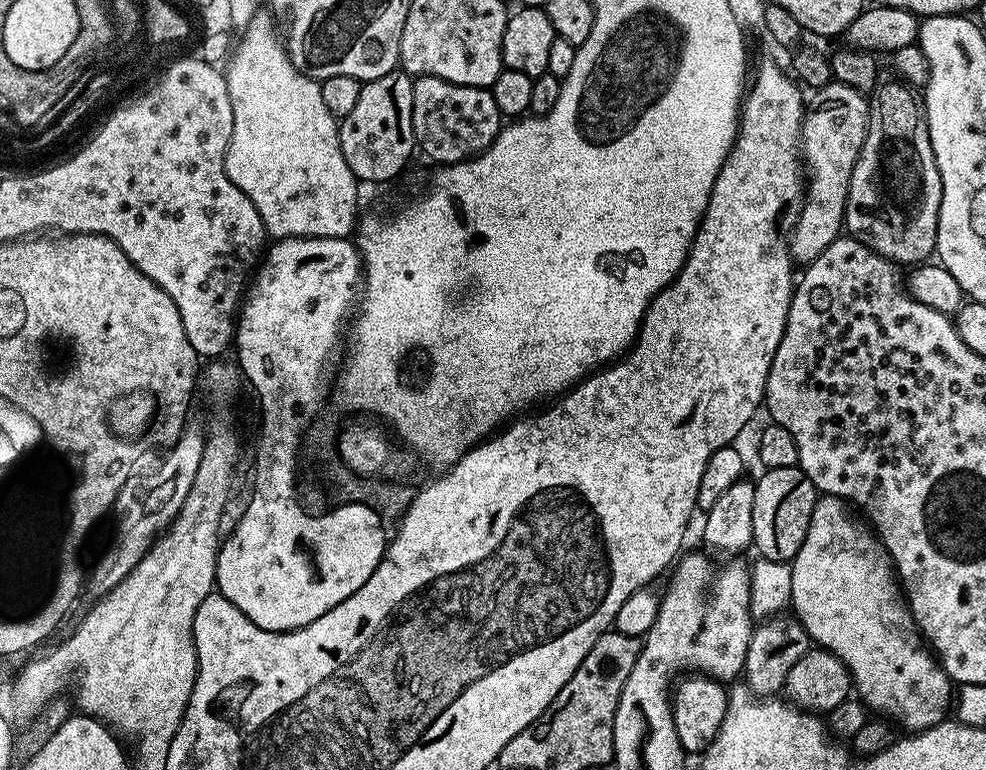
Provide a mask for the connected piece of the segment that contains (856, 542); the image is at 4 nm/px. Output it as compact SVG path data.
M821 495L817 499L814 506L814 514L810 518L810 530L806 534L806 542L802 542L798 554L790 561L793 580L790 608L796 619L800 621L801 626L808 631L808 636L812 639L813 645L828 649L829 652L834 653L846 665L848 672L852 675L852 687L855 695L864 701L865 708L871 710L877 717L891 718L901 729L903 729L902 727L908 728L904 730L909 733L925 732L927 728L932 728L935 724L941 724L949 715L950 709L954 704L954 684L944 673L944 667L940 665L939 659L926 647L925 637L920 635L916 620L908 609L908 601L901 585L898 583L896 570L892 566L892 559L888 556L888 551L884 548L884 544L880 541L875 531L859 515L856 517L855 514L857 515L850 507L848 501L842 500L838 496Z

